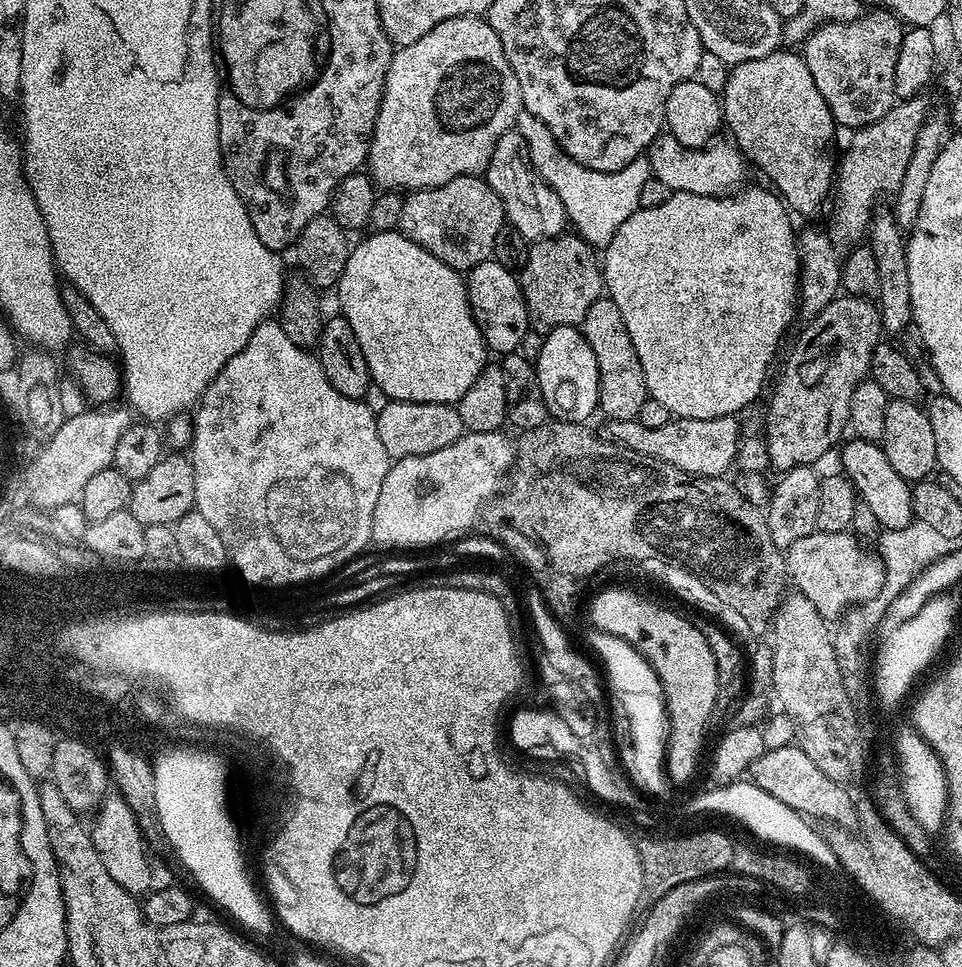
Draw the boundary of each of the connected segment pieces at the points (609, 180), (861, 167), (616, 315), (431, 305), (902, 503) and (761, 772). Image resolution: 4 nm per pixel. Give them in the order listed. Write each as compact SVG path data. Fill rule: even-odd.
M522 110L516 119L515 131L526 142L530 150L530 162L538 174L552 187L554 194L562 198L568 224L576 227L573 229L593 249L608 248L614 234L618 234L618 226L622 226L622 222L626 222L626 218L630 218L630 214L641 207L638 197L643 184L650 178L647 159L635 160L622 166L622 170L613 172L590 170L562 150L554 134L546 130L546 122L542 122L542 118L534 118L534 114Z
M923 95L909 100L899 99L878 122L851 133L852 145L838 160L838 175L834 180L832 217L828 220L828 232L824 228L808 228L798 236L800 246L800 294L798 312L811 318L823 310L841 291L840 271L844 260L860 240L869 235L874 215L872 207L883 192L895 194L910 165L911 155L918 142L919 131L930 119L928 104ZM836 200L836 205L835 204Z
M607 298L596 300L594 306L586 310L582 331L598 362L599 411L604 411L609 421L637 419L642 410L642 402L646 402L650 397L646 378L642 374L642 362L638 362L638 350L634 350L634 342L630 342L630 330L626 330L626 322L622 319L618 306L614 306L614 302Z
M398 230L372 232L357 248L355 245L349 251L348 261L342 270L340 281L335 286L334 295L340 299L339 315L344 316L346 322L350 322L350 327L354 329L354 335L358 338L358 346L362 346L362 354L366 354L366 366L372 375L373 384L380 386L388 395L389 400L455 405L456 401L462 398L462 394L466 394L466 390L470 390L471 384L474 383L474 378L478 378L478 374L486 366L484 339L478 330L476 319L472 317L472 308L468 304L468 290L461 273L450 266L446 266L438 258L434 258L434 254L422 250L422 246L410 242L410 238L406 238Z
M852 438L852 441L845 446L840 460L844 463L843 475L852 481L858 496L870 506L871 512L878 518L881 529L901 530L913 523L913 485L904 480L902 474L894 470L894 466L890 466L890 458L886 458L883 447L879 443Z
M787 744L781 748L767 749L752 764L750 780L766 790L766 794L778 798L778 802L786 802L786 806L805 818L829 820L829 825L846 829L857 823L853 793L828 778L800 747Z

